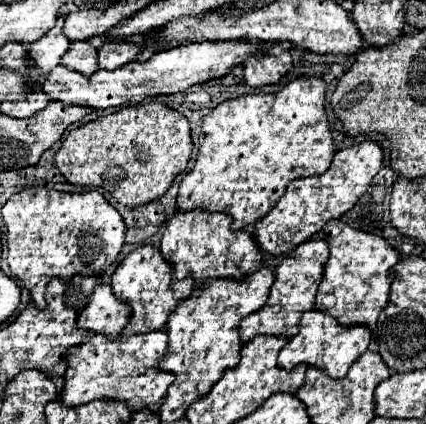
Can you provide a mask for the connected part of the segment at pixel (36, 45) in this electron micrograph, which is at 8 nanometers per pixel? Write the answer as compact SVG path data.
M59 16L57 24L45 36L41 36L37 42L27 44L27 48L29 48L27 54L29 54L29 58L33 58L33 68L41 70L41 74L45 74L45 70L53 70L53 66L59 64L59 58L69 48L69 40L61 32L63 18L65 16Z

